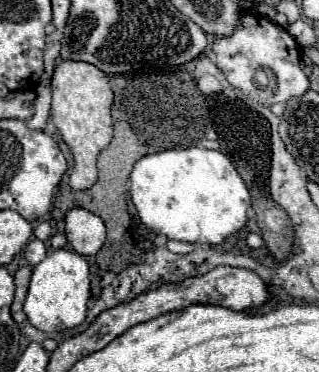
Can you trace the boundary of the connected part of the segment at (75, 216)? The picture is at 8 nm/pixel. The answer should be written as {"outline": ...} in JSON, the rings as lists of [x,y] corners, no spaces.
{"outline":[[[71,209],[65,217],[65,237],[79,255],[97,255],[105,241],[105,223],[85,209]]]}

